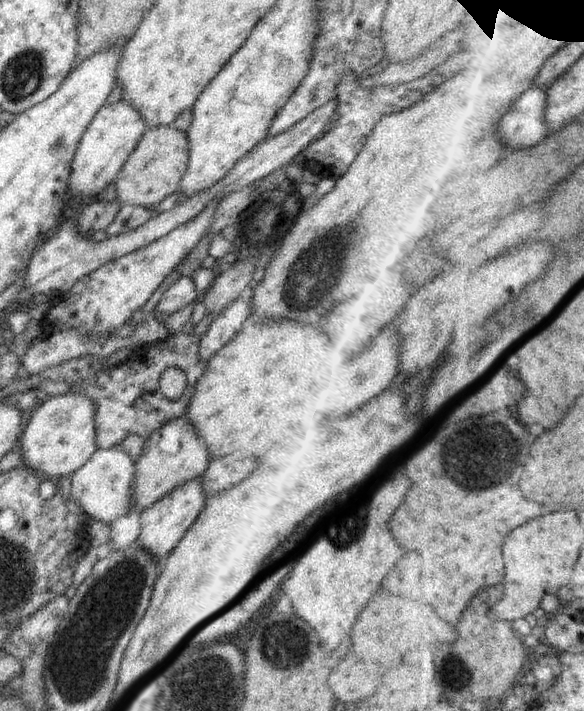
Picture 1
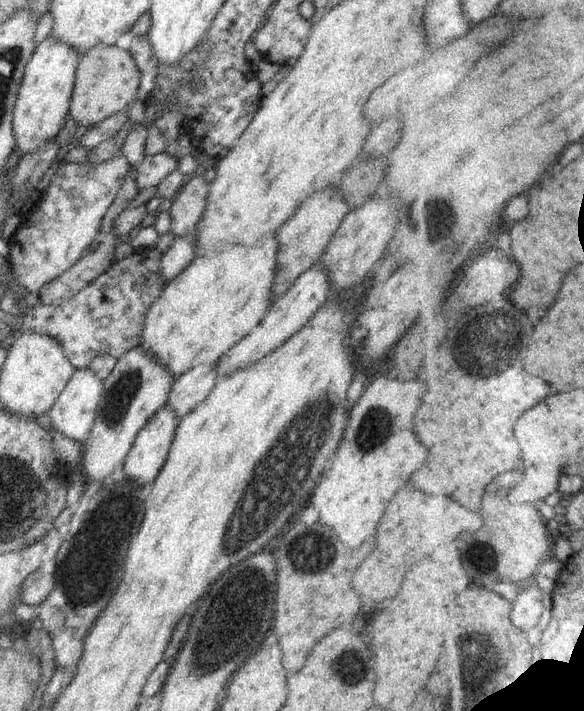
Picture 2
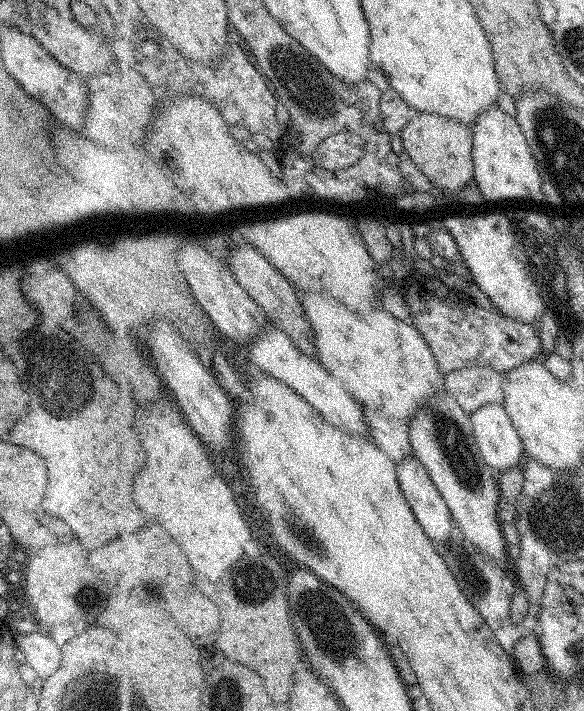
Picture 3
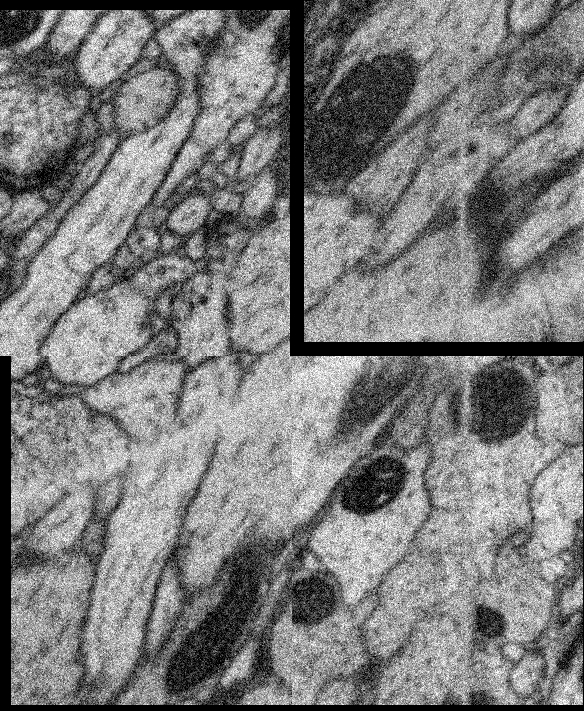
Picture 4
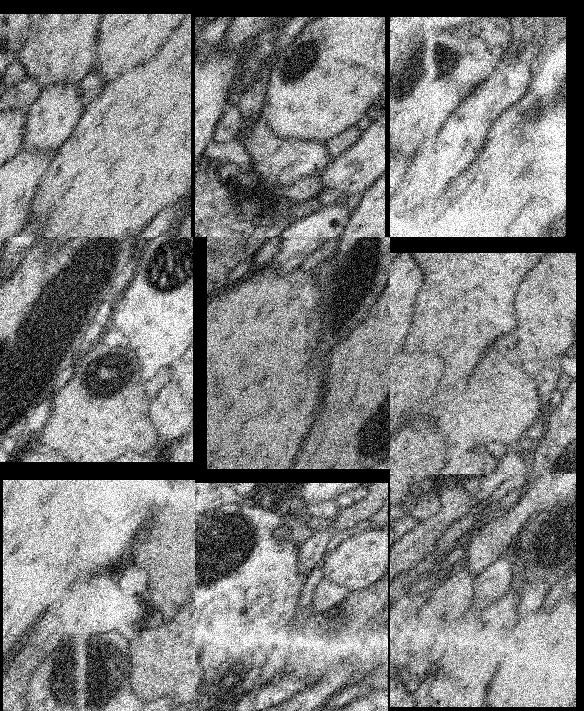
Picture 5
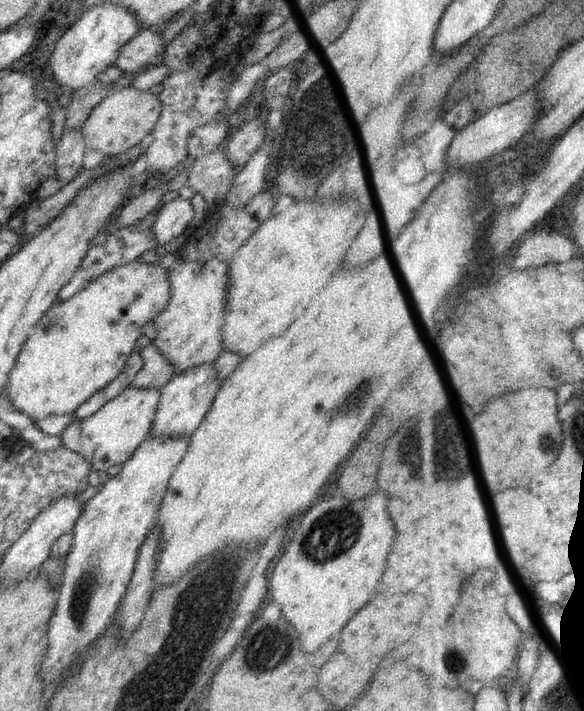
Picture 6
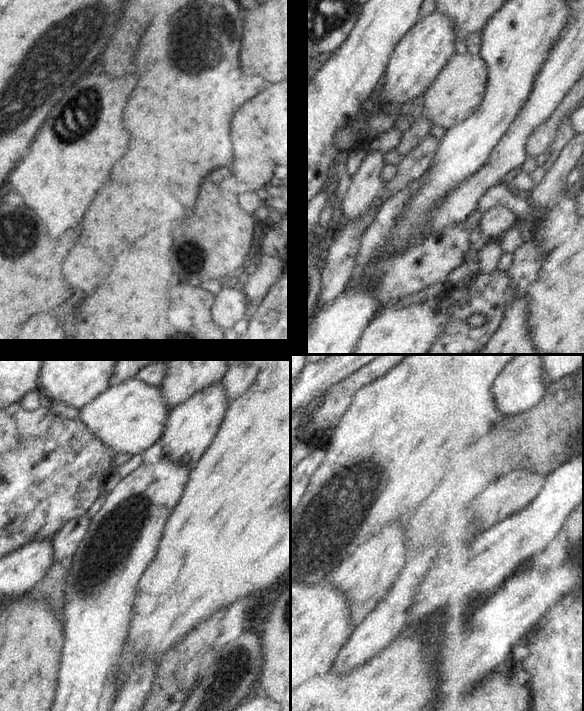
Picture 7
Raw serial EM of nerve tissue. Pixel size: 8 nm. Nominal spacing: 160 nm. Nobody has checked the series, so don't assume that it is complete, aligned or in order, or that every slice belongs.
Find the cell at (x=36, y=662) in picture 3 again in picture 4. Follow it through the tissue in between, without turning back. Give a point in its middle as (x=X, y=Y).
(x=528, y=675)

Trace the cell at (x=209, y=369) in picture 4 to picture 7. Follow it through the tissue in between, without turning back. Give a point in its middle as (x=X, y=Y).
(x=190, y=429)

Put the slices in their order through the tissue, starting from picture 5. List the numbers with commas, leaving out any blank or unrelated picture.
5, 6, 4, 7, 1, 2, 3

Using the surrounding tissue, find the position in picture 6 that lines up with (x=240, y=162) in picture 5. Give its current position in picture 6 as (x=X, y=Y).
(x=0, y=425)

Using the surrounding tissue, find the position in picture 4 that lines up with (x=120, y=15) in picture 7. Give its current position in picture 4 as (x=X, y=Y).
(x=425, y=375)

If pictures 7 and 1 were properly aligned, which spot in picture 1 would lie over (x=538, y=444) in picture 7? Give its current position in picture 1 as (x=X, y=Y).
(x=556, y=163)

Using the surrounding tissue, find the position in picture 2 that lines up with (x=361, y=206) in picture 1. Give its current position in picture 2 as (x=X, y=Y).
(x=312, y=84)

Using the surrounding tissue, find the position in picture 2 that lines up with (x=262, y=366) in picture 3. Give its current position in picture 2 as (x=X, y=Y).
(x=291, y=345)

